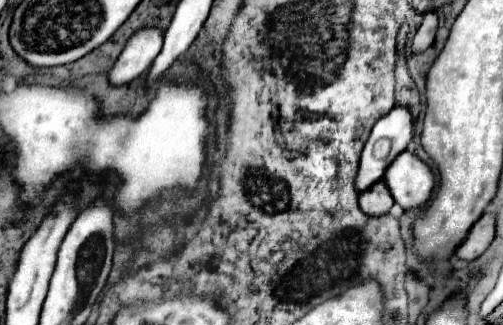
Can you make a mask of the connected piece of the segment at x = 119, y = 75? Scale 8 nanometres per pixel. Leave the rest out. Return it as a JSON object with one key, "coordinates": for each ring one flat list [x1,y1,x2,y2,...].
{"coordinates":[[148,26,132,34,110,72,110,82,114,86,122,86,148,70,162,48,162,40,164,32,156,26]]}

